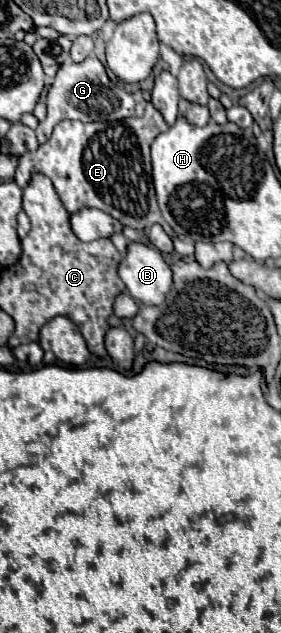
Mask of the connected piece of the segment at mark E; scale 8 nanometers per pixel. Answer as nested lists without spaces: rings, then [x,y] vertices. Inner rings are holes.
[[[152,104],[146,106],[144,116],[140,116],[140,118],[132,116],[132,118],[126,118],[120,122],[84,124],[78,120],[62,120],[54,128],[50,140],[40,144],[40,148],[36,152],[26,152],[20,156],[20,164],[16,168],[16,184],[20,188],[26,186],[30,180],[30,172],[38,170],[54,182],[54,188],[68,212],[78,212],[78,208],[90,206],[90,208],[98,208],[98,210],[110,214],[112,218],[116,218],[120,224],[124,224],[128,228],[146,230],[146,228],[150,228],[150,224],[160,224],[174,238],[176,232],[166,224],[166,220],[160,214],[158,202],[156,202],[154,180],[152,180],[152,162],[150,162],[150,144],[154,142],[154,138],[160,132],[166,132],[166,128],[168,128],[166,120]]]

